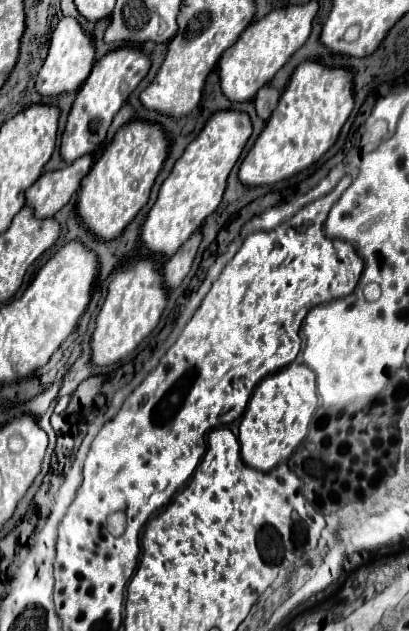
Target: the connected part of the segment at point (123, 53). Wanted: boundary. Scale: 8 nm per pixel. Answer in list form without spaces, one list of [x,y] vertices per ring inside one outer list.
[[[124,46],[118,50],[112,50],[94,64],[90,78],[80,88],[80,92],[72,104],[66,128],[62,132],[60,154],[68,164],[72,164],[74,160],[78,160],[84,154],[92,154],[94,150],[98,150],[104,144],[108,126],[112,124],[114,116],[118,114],[122,104],[128,100],[128,96],[144,80],[148,70],[150,70],[150,58],[140,48],[134,48],[134,46]]]

